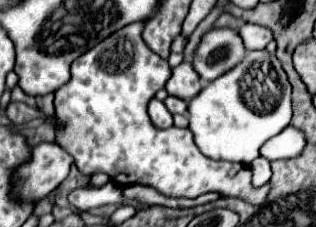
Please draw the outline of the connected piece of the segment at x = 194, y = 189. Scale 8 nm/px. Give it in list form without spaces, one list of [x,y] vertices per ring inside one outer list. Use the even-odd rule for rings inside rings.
[[[141,21],[127,25],[73,61],[71,81],[55,91],[55,141],[73,155],[75,165],[87,177],[105,173],[121,187],[147,185],[167,197],[199,197],[203,193],[217,191],[225,197],[245,197],[245,201],[251,201],[253,205],[263,203],[269,193],[269,185],[255,189],[251,185],[251,169],[247,165],[243,167],[241,163],[213,161],[205,157],[197,149],[189,129],[155,129],[155,125],[151,125],[151,119],[147,117],[147,103],[159,89],[165,87],[171,67],[145,45],[141,37],[143,27],[145,23]]]

